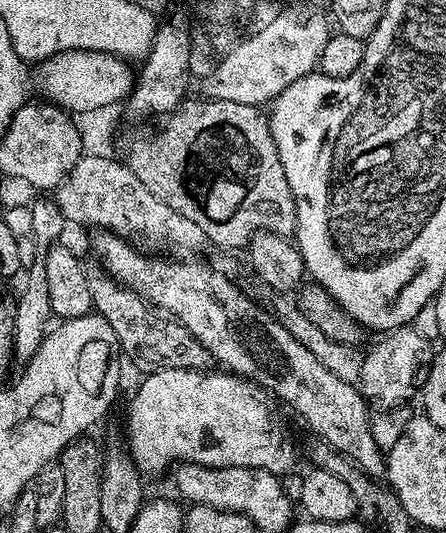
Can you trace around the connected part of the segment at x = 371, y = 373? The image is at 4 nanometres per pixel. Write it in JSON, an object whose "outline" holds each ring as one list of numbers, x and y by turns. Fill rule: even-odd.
{"outline":[[415,325,399,326,397,330,389,330,372,346,369,354,363,355,360,363,360,381,358,389,369,403,375,404,380,408,396,408,411,396,412,393,419,391,422,386,422,371,426,366,426,359,429,357,428,342,416,331]]}

